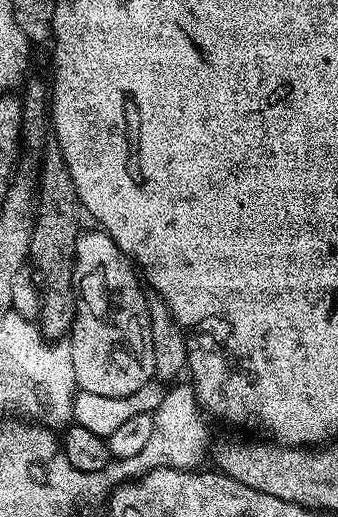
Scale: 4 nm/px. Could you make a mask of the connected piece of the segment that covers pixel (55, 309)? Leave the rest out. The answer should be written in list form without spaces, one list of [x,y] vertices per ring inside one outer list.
[[[47,143],[42,154],[42,174],[38,180],[36,179],[34,233],[30,243],[30,260],[35,264],[33,267],[36,269],[36,276],[42,289],[40,314],[36,323],[47,340],[58,342],[69,337],[70,330],[74,327],[76,314],[74,263],[76,242],[80,235],[80,227],[78,228],[80,205],[76,186],[72,186],[72,174],[68,174],[68,166],[57,143]]]

